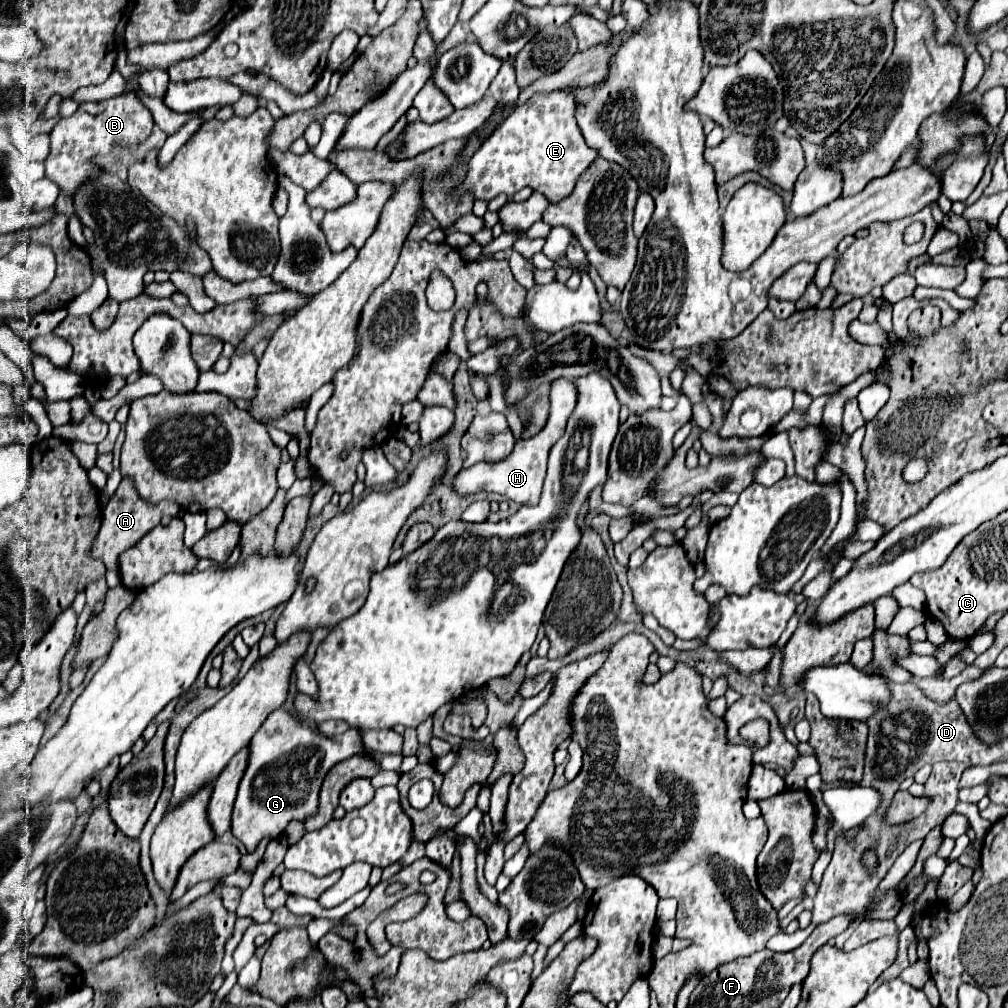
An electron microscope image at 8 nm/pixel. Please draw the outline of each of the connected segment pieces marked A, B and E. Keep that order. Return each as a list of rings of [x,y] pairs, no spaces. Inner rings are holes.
[[[122,480],[116,494],[110,498],[110,502],[106,504],[106,508],[102,510],[102,526],[98,536],[92,542],[90,554],[92,558],[100,559],[107,568],[110,570],[117,570],[119,566],[120,554],[128,548],[132,548],[142,536],[146,536],[154,526],[160,524],[162,516],[172,516],[182,518],[184,510],[169,500],[152,504],[152,502],[144,502],[138,494],[136,488],[132,486],[132,480]]]
[[[126,92],[126,94],[120,94],[120,96],[110,98],[110,100],[102,100],[102,102],[80,104],[78,110],[72,116],[60,118],[50,132],[50,154],[46,158],[46,178],[54,180],[60,186],[60,190],[68,198],[72,198],[88,180],[96,178],[104,170],[100,164],[94,162],[96,156],[112,154],[120,146],[126,148],[126,150],[137,149],[150,136],[153,124],[154,120],[151,112],[141,103],[140,98],[134,92]]]
[[[576,88],[534,94],[528,102],[516,106],[514,112],[494,130],[492,138],[476,150],[468,162],[466,178],[452,188],[450,200],[460,200],[466,194],[474,196],[474,200],[490,200],[500,192],[512,196],[524,186],[548,196],[550,202],[568,196],[580,174],[598,156],[598,150],[586,144],[578,128],[574,94]]]

